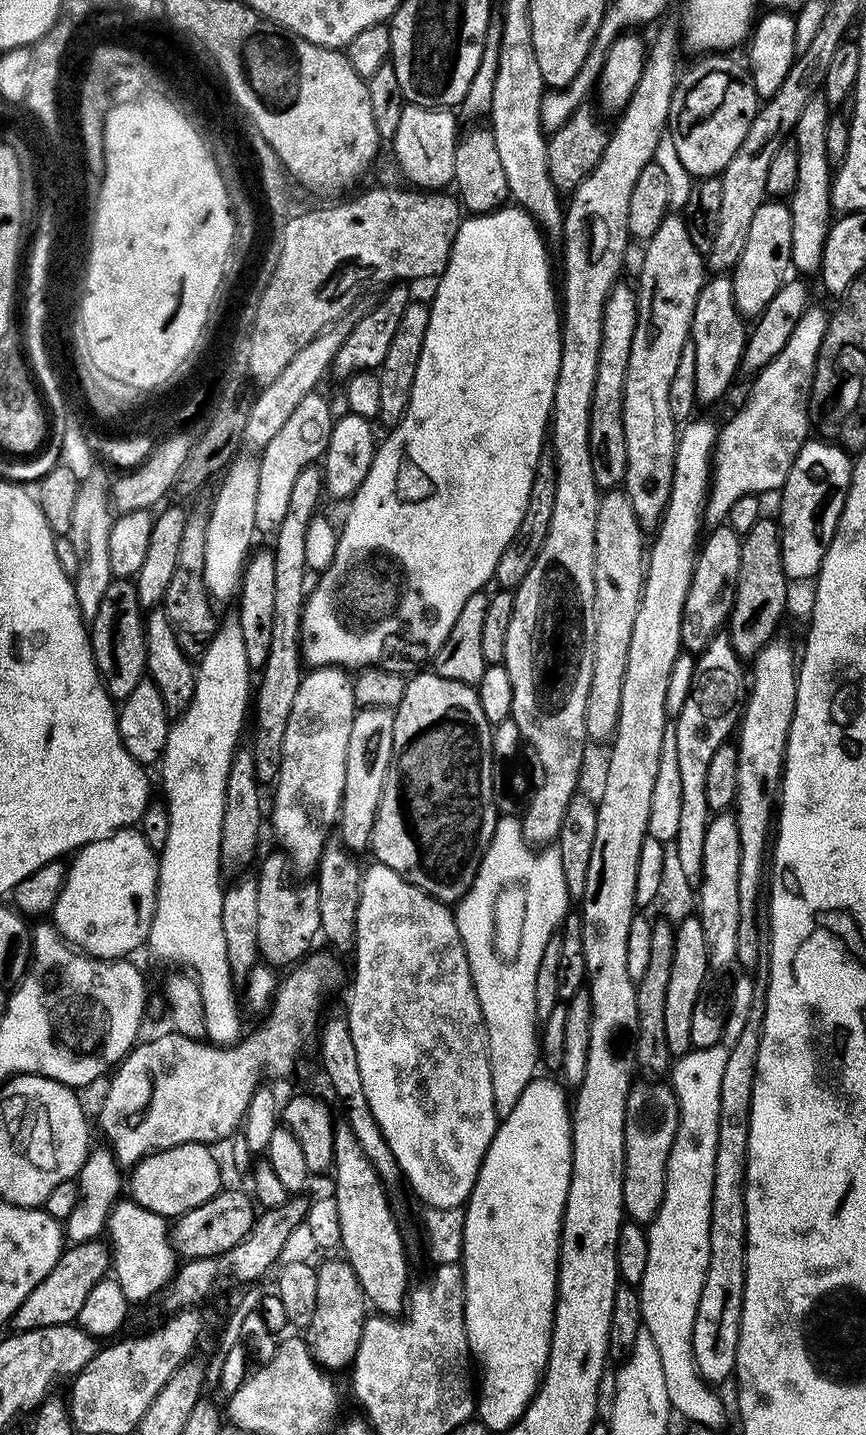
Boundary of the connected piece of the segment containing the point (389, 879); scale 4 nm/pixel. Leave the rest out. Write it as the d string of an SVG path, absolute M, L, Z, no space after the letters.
M372 862L369 868L363 869L360 878L360 901L356 915L356 973L352 976L352 989L348 992L346 1013L349 1020L350 1037L352 1037L355 1053L358 1054L358 1070L362 1074L362 1086L366 1090L366 1098L370 1102L370 1110L374 1110L374 1118L378 1118L378 1126L382 1126L382 1134L386 1142L390 1142L390 1150L394 1150L394 1158L398 1162L403 1179L408 1179L410 1187L416 1191L418 1199L428 1208L460 1208L472 1193L476 1179L480 1173L480 1164L484 1161L486 1150L494 1138L498 1127L498 1117L494 1106L494 1086L488 1061L488 1036L484 1032L484 1019L478 1002L476 987L470 974L470 966L463 949L462 938L459 937L455 925L453 909L442 901L428 896L418 886L406 882L390 866Z

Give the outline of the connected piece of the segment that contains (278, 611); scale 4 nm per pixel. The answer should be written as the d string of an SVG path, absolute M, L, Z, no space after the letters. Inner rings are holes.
M316 464L306 466L299 472L298 478L294 481L290 503L286 509L286 515L282 517L282 526L274 534L274 542L270 547L274 554L274 639L270 642L270 654L266 654L266 662L263 668L259 669L260 685L254 688L254 707L250 712L250 728L252 724L252 745L250 751L254 758L256 767L256 779L261 785L268 786L280 773L280 763L284 755L282 746L286 738L286 722L290 718L290 710L294 710L294 698L298 694L300 677L302 675L302 657L300 654L300 615L304 612L304 602L310 591L310 569L306 562L306 530L313 517L318 514L316 508L320 504L320 496L324 492L324 474Z

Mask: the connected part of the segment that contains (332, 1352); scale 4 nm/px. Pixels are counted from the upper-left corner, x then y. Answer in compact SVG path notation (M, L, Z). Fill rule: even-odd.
M344 1258L324 1260L316 1268L318 1274L318 1303L314 1305L314 1318L303 1333L310 1354L325 1370L347 1369L356 1359L366 1319L366 1299L362 1286L355 1278L354 1270Z

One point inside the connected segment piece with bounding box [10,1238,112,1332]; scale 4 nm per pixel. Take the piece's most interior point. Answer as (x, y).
(56, 1300)

